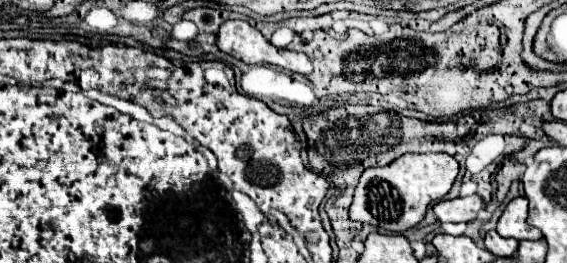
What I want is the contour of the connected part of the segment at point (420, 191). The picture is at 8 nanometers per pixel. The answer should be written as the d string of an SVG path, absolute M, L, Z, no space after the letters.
M406 153L384 167L368 167L354 191L350 219L370 223L386 233L404 233L422 221L432 201L444 199L458 175L458 163L444 153Z

